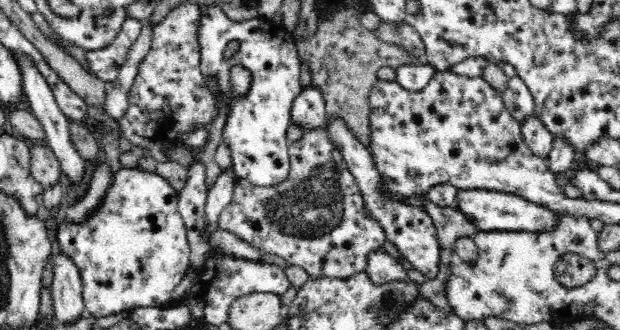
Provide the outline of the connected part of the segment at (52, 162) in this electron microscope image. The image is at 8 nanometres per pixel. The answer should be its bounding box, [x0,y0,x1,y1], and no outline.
[31,143,63,190]

